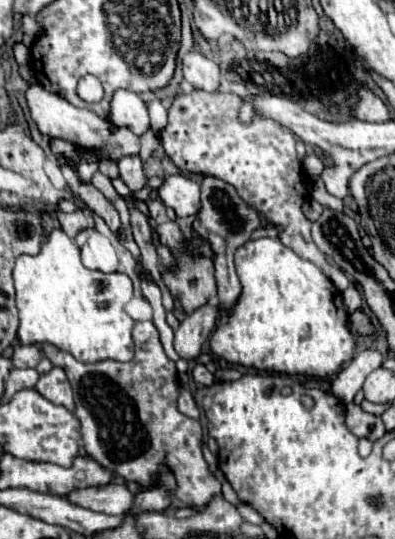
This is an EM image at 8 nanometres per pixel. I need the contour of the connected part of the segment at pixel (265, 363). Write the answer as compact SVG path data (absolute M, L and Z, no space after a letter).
M263 237L263 239L257 239L257 241L249 241L249 243L245 243L243 247L239 247L239 249L237 249L237 253L235 253L235 267L237 267L237 275L239 275L241 285L243 285L243 297L239 299L239 305L235 305L235 313L231 313L231 321L223 321L223 315L221 315L221 321L219 321L219 325L217 325L217 331L215 331L215 333L213 333L213 337L211 337L211 351L213 351L215 355L219 355L219 357L227 359L229 363L237 363L237 365L243 365L243 367L255 367L255 369L259 369L259 371L275 371L275 373L287 373L287 375L309 375L309 377L317 377L317 379L331 377L331 375L333 375L333 373L337 373L337 371L339 371L347 361L351 361L351 357L353 357L353 353L355 353L355 335L353 335L353 333L351 333L351 329L349 329L349 313L345 311L343 301L339 301L339 291L337 291L337 289L335 289L335 285L329 281L329 277L325 277L325 275L321 273L321 269L319 269L317 265L313 265L313 263L309 263L309 261L301 259L295 251L291 251L289 247L285 247L279 239Z

